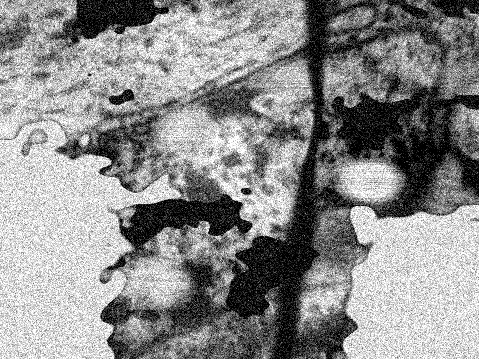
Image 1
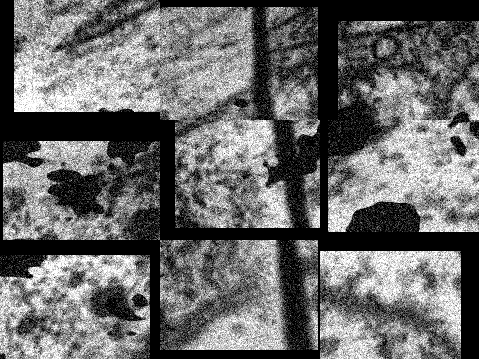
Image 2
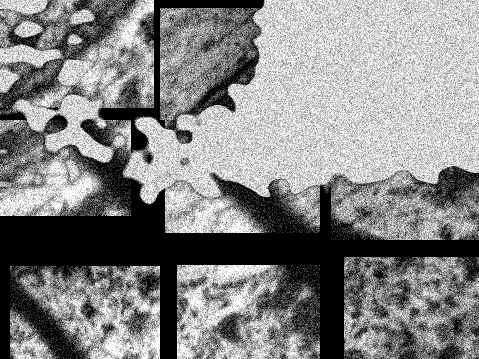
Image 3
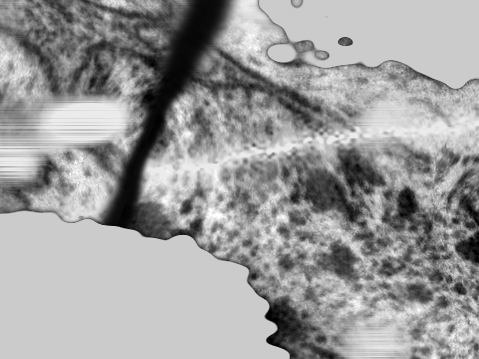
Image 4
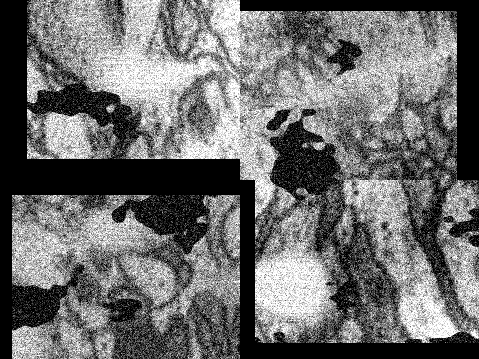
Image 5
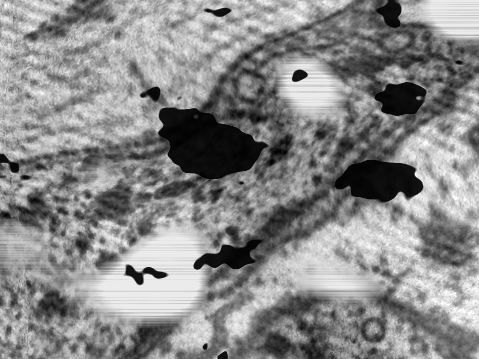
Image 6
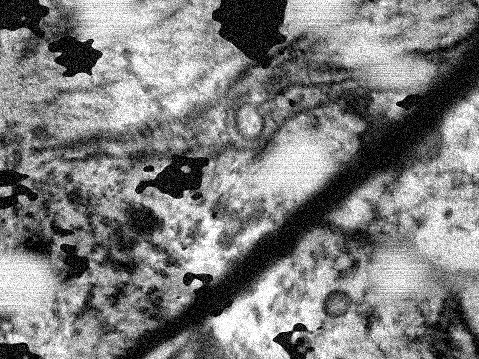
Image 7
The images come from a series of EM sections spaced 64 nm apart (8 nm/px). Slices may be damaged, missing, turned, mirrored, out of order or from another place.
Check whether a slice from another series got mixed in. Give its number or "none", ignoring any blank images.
5

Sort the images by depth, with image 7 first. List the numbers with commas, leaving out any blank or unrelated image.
7, 2, 6, 4, 3, 1

